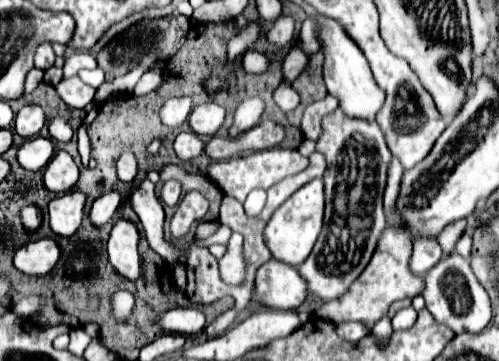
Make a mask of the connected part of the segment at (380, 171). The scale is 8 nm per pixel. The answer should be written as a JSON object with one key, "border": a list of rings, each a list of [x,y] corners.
{"border":[[[338,108],[322,122],[324,134],[316,150],[324,154],[328,168],[324,172],[324,226],[310,256],[298,266],[302,278],[308,282],[308,292],[320,300],[332,300],[348,290],[350,282],[360,276],[372,258],[376,242],[386,226],[382,210],[382,196],[392,154],[386,146],[384,134],[376,122],[358,122],[344,118]]]}

